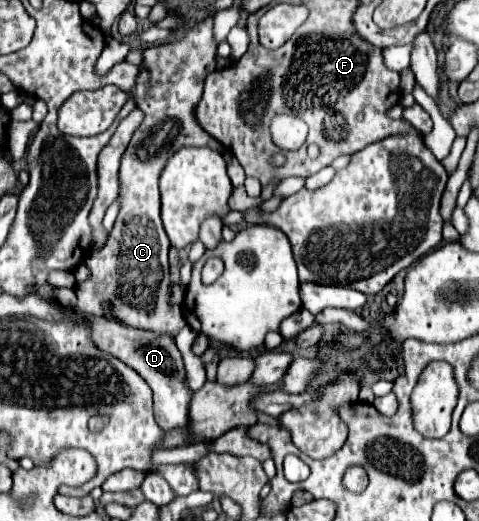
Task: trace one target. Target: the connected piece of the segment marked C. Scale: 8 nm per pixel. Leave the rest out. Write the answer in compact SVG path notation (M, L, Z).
M206 18L204 22L196 24L182 40L172 40L168 44L150 46L142 54L140 72L134 84L134 90L130 90L126 96L128 100L134 100L134 104L144 112L144 120L134 132L122 162L118 170L118 182L120 182L120 210L114 222L112 236L102 246L102 250L92 252L88 256L88 266L92 270L92 278L84 284L76 284L76 308L84 314L102 316L102 300L112 302L112 312L124 320L126 324L134 328L144 328L156 334L170 334L176 336L184 326L186 320L182 316L182 310L178 306L170 304L170 276L168 276L168 236L162 228L160 220L160 192L158 192L158 178L162 174L162 166L170 160L170 154L174 150L180 150L182 146L208 146L214 150L220 150L222 144L216 138L210 138L210 134L198 124L196 120L196 106L202 96L202 86L206 74L216 70L216 42L212 36L212 18Z

